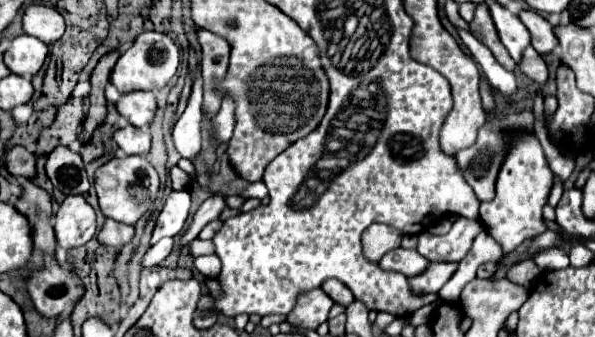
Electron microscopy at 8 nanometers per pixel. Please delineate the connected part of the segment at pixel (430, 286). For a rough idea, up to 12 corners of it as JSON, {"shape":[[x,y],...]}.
{"shape":[[449,263],[429,265],[409,279],[415,293],[437,293],[457,271]]}

